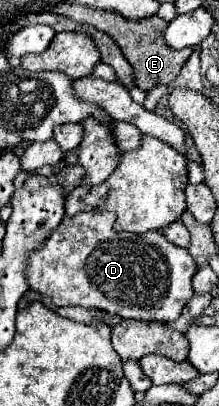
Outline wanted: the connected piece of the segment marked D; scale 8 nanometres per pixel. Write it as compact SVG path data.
M106 211L80 213L72 219L64 217L62 223L52 231L52 235L30 253L26 261L26 279L30 289L44 293L52 299L54 305L80 305L86 309L100 309L124 319L140 321L160 321L172 323L180 317L184 305L192 297L192 277L196 273L196 263L190 253L174 243L170 243L160 231L148 233L116 233L116 217Z

